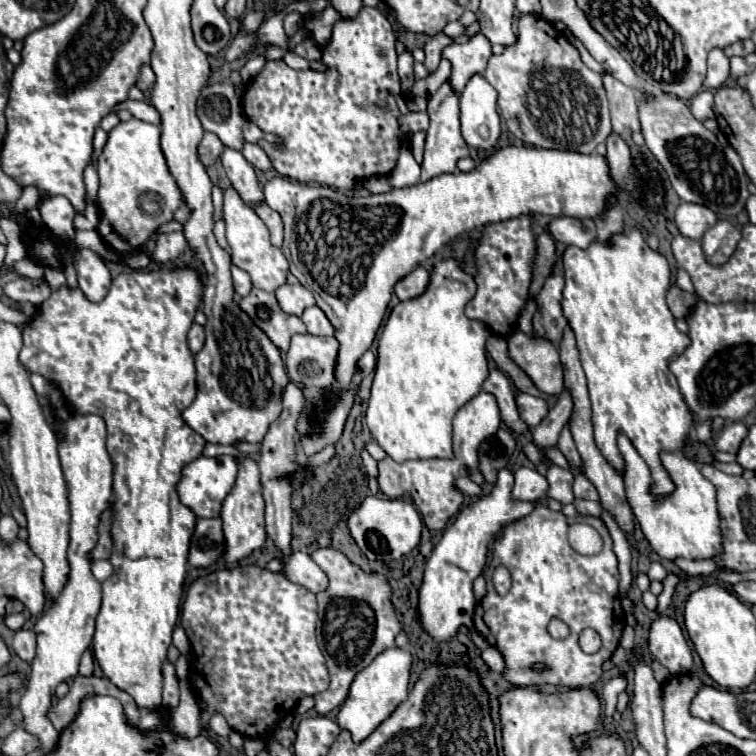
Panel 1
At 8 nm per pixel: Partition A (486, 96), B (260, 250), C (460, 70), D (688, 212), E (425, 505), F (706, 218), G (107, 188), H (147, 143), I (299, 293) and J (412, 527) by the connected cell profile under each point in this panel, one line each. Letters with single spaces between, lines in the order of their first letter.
A
B
C
D F
E
G H
I
J

